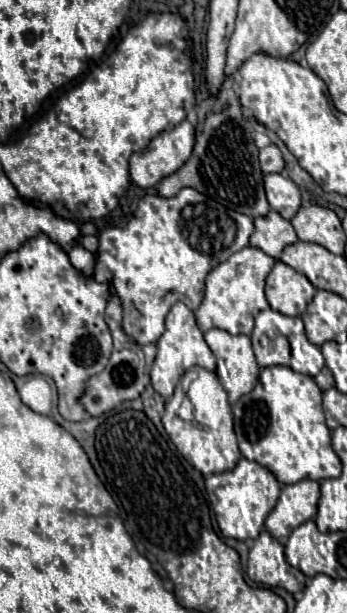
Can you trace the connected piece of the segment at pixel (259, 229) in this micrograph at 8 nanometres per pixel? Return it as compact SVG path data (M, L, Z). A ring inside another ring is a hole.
M270 211L266 217L254 219L254 235L250 237L250 245L262 249L266 255L280 259L286 245L298 241L298 235L290 221L282 219L276 211Z

